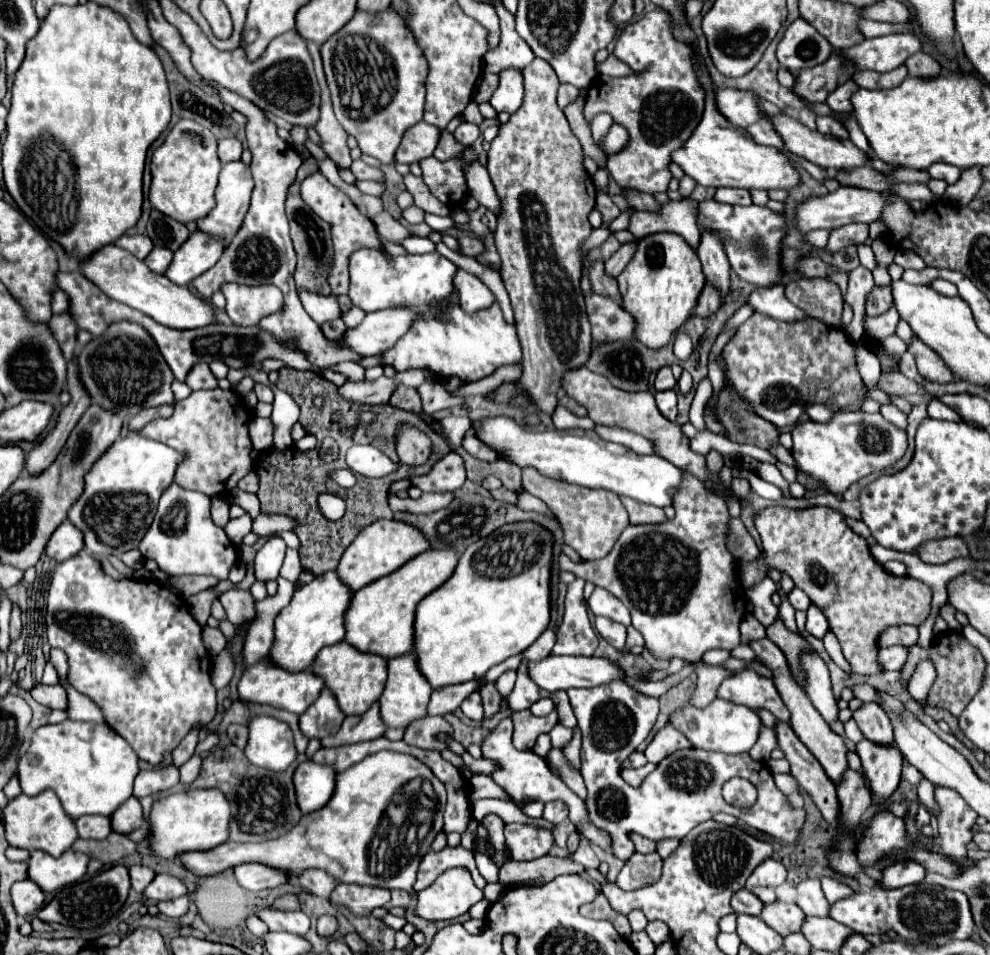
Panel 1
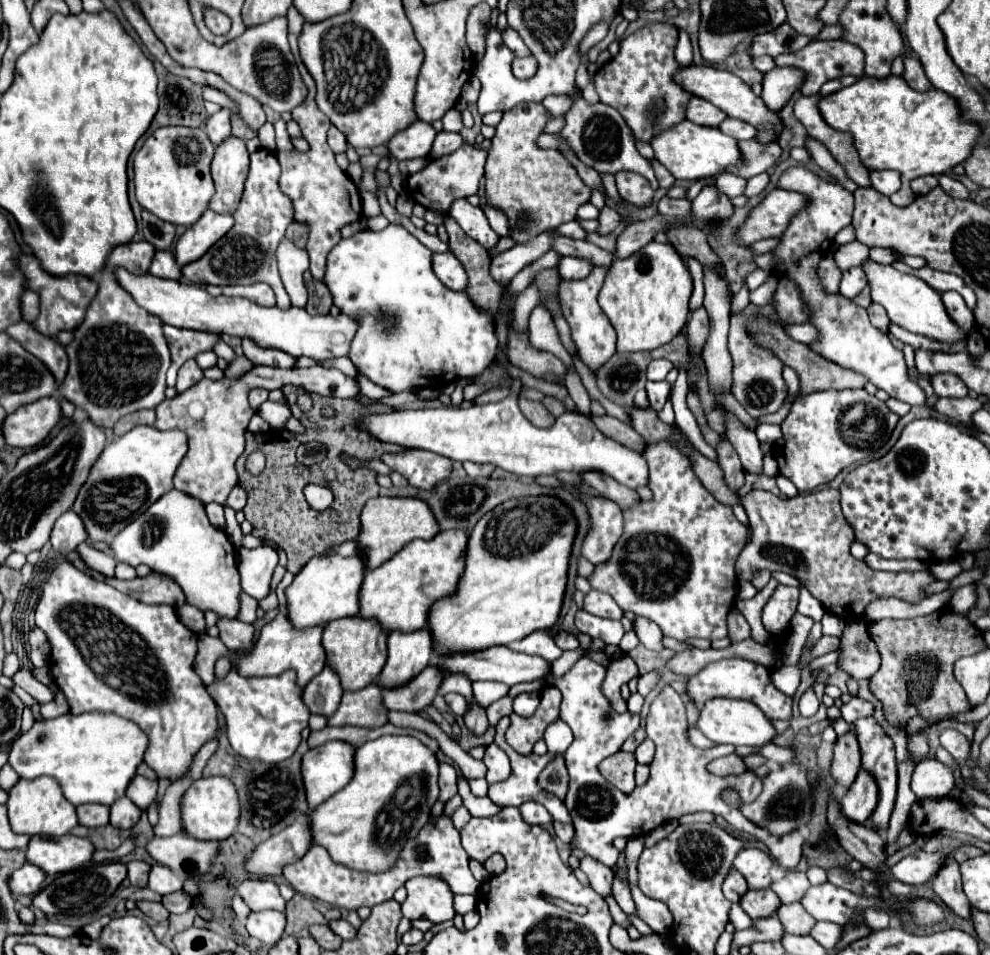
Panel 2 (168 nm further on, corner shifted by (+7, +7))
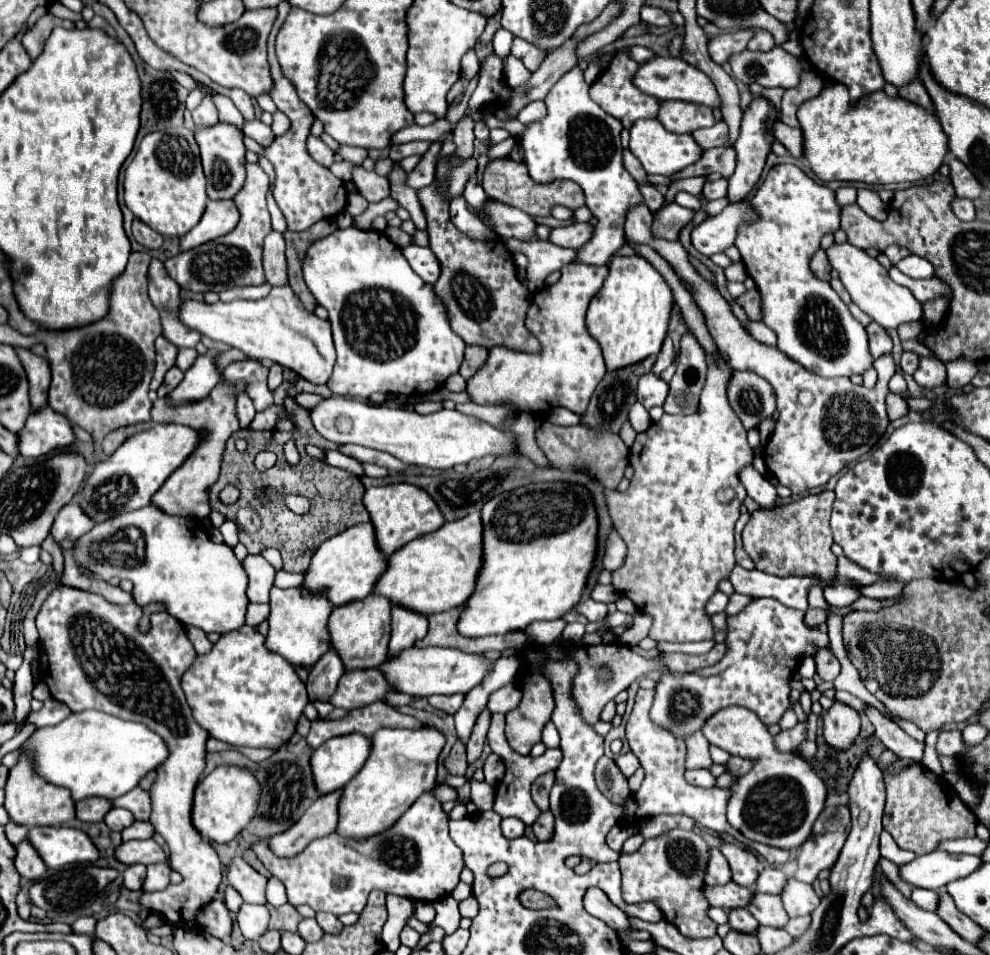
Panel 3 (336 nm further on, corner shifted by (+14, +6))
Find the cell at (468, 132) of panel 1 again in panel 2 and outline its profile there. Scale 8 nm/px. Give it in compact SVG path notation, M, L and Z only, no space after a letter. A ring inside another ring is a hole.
M439 131L435 141L433 141L433 149L431 149L431 157L437 159L441 155L453 153L455 149L459 149L463 145L463 137L459 133L453 131Z

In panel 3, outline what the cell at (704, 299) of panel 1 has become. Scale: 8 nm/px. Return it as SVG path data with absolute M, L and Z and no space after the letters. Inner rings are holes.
M688 332L680 342L678 370L670 380L670 394L664 402L668 414L694 414L698 410L698 396L706 380L704 348Z

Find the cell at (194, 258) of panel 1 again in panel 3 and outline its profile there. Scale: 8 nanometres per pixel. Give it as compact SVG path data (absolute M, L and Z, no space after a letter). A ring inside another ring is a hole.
M210 200L202 220L180 240L182 250L190 250L194 246L216 240L222 234L228 234L236 228L240 212L234 200Z

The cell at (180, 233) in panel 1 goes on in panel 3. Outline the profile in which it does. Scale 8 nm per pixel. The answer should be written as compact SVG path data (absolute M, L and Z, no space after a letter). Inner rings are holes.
M134 218L134 222L132 222L132 234L134 234L134 240L138 244L142 244L142 246L146 246L150 250L152 248L160 248L162 242L164 242L162 236L158 236L152 228L142 224L142 220L138 220L138 218Z

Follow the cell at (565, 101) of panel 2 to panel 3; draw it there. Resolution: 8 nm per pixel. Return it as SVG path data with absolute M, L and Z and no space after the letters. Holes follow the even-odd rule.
M534 102L530 106L526 106L520 114L518 114L518 120L522 124L530 124L530 122L536 122L536 120L542 120L546 116L546 104L544 102Z

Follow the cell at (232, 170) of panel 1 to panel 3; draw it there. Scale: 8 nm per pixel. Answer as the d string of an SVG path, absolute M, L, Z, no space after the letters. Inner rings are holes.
M218 122L214 126L204 126L198 128L194 132L194 138L200 146L200 158L202 158L202 166L204 166L204 174L208 178L208 198L210 200L228 200L234 198L246 178L246 146L244 146L244 134L242 130L238 130L232 124L226 122Z

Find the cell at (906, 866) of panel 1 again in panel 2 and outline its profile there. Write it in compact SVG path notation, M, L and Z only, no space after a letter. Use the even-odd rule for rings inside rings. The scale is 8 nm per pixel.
M921 851L921 853L915 853L915 855L903 857L895 867L891 867L891 875L893 875L893 879L897 879L901 883L923 885L937 873L941 863L943 863L941 853Z

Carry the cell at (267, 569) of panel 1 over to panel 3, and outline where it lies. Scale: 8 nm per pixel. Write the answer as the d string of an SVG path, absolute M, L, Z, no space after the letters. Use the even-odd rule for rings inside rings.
M248 554L242 564L250 578L248 592L246 592L248 600L250 602L268 602L268 592L274 586L274 576L276 576L274 566L260 554L258 556Z

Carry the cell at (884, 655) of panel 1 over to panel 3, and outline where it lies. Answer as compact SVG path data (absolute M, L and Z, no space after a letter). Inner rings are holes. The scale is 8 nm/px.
M822 650L822 652L818 652L818 656L816 656L814 660L816 660L816 674L818 674L822 680L834 682L834 678L836 678L838 672L840 672L840 662L838 662L838 658L834 656L834 652L832 652L832 650Z

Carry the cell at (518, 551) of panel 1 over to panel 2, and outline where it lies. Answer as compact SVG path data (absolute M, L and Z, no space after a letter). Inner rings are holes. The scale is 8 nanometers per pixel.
M553 497L509 499L483 515L469 533L465 569L457 591L437 599L429 607L429 631L435 655L475 653L493 645L509 645L539 629L551 629L559 617L567 583L567 563L571 541L575 537L575 519L571 511Z

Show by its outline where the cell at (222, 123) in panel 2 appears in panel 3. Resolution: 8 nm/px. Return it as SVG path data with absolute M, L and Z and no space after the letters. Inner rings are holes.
M210 96L202 98L200 106L192 112L192 118L194 118L194 122L196 122L198 128L210 126L210 124L218 122L218 110L216 110L216 106L214 106L214 102L212 102Z

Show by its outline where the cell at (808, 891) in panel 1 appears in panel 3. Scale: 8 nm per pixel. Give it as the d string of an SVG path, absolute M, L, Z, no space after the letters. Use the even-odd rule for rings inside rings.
M766 866L758 874L754 890L756 892L764 892L764 894L780 894L782 892L782 884L786 884L786 876L778 868Z

